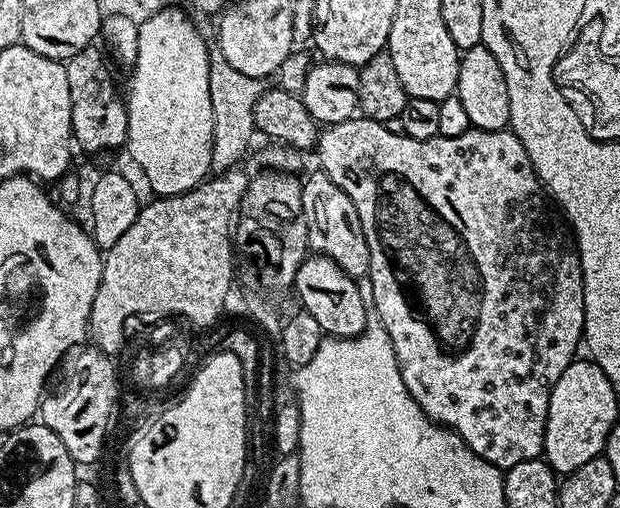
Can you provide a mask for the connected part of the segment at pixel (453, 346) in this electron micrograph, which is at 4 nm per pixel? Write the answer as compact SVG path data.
M354 116L320 131L315 155L320 169L325 171L355 204L359 220L363 224L363 236L367 236L367 248L371 248L371 264L367 283L379 320L391 336L397 363L411 396L434 422L453 430L483 460L498 466L502 472L523 460L535 460L545 453L545 425L551 392L567 368L578 357L577 346L582 345L585 332L585 305L583 304L583 268L580 253L565 243L561 230L553 226L549 210L545 207L546 195L527 148L512 130L478 130L471 128L463 136L436 137L431 140L411 140L406 134L387 132L383 122L364 116Z

